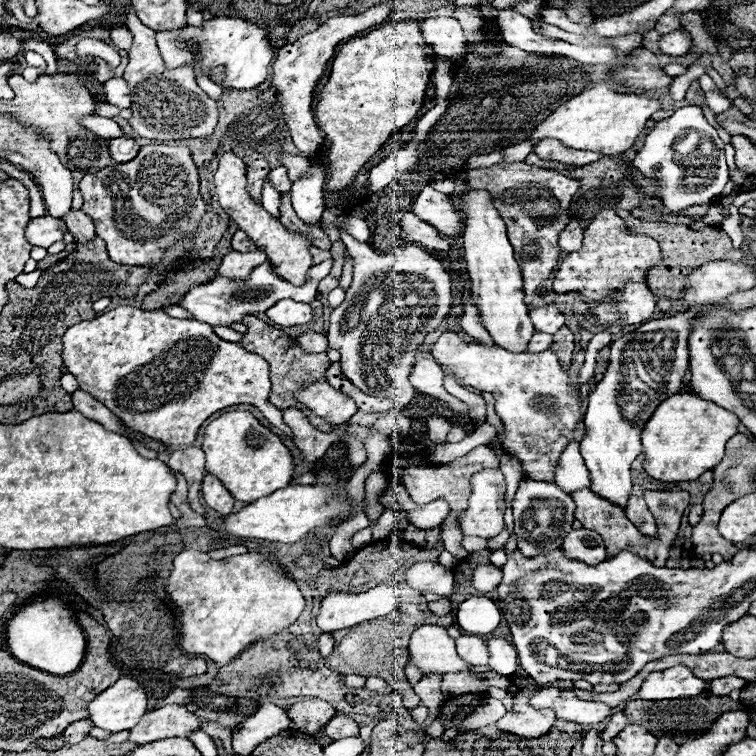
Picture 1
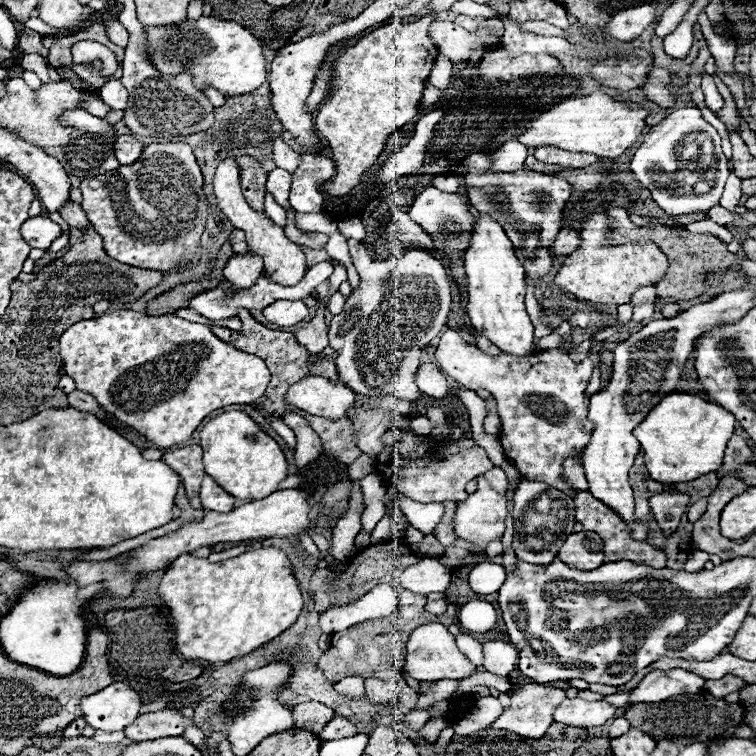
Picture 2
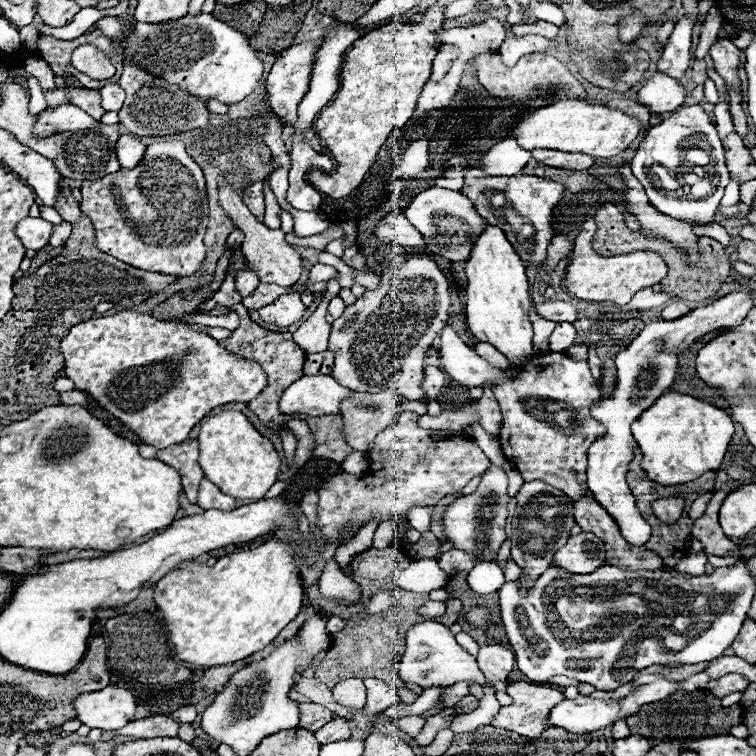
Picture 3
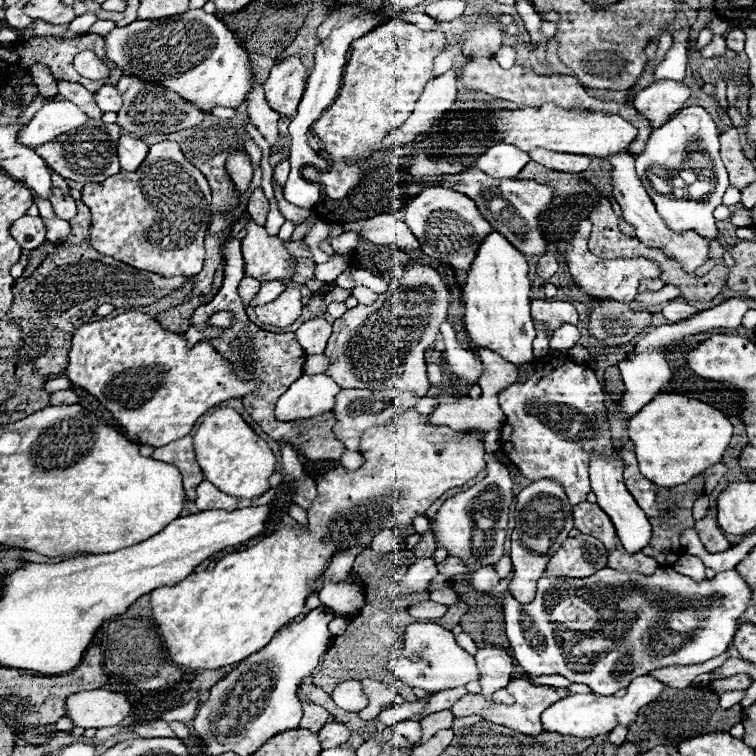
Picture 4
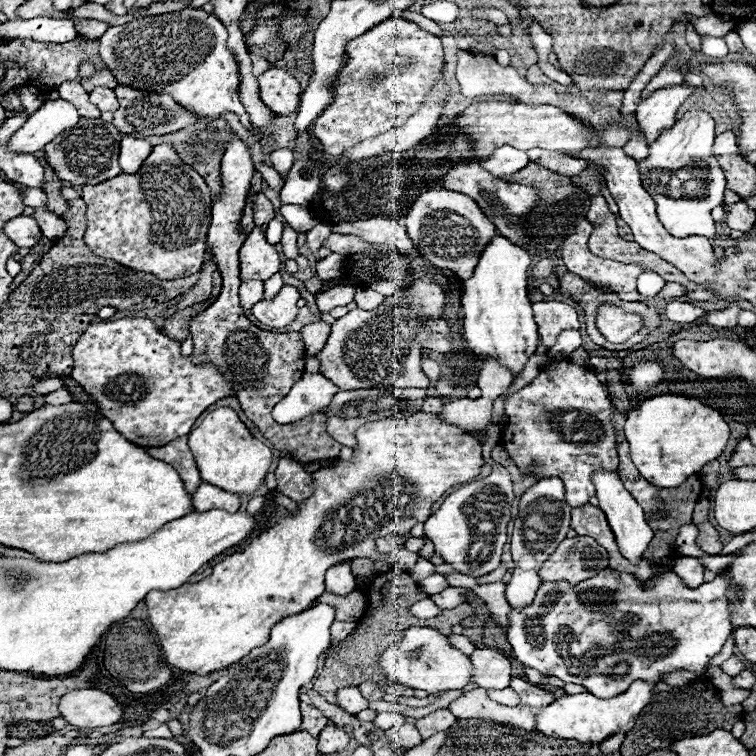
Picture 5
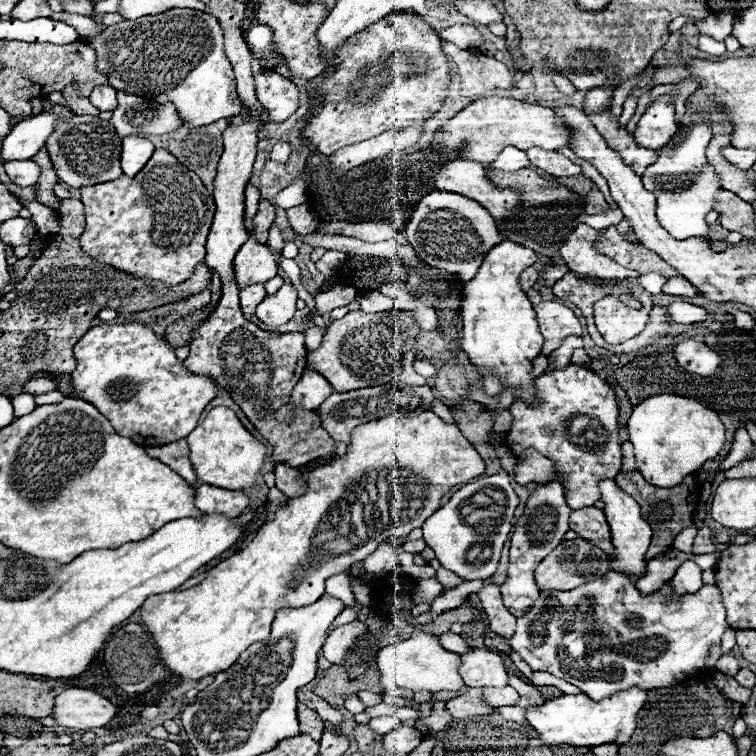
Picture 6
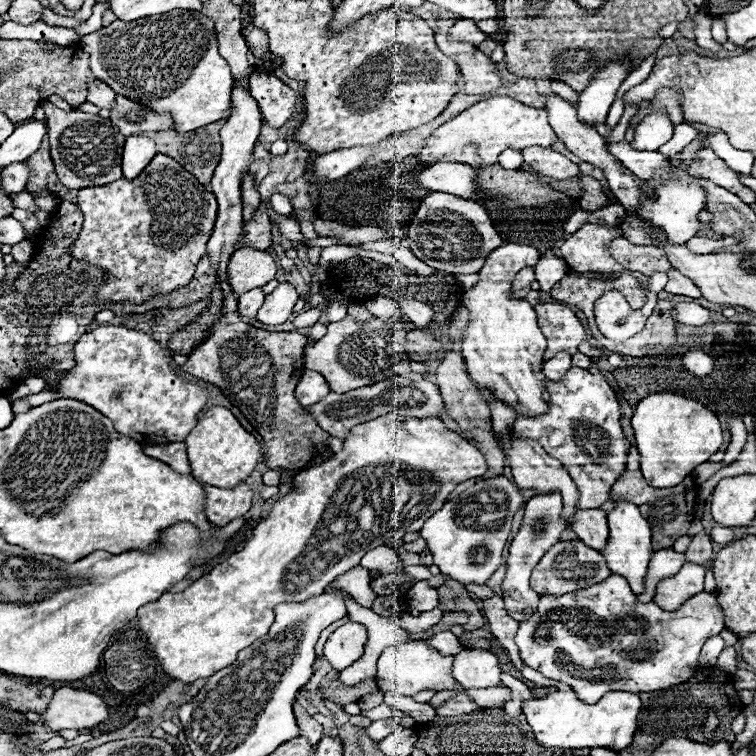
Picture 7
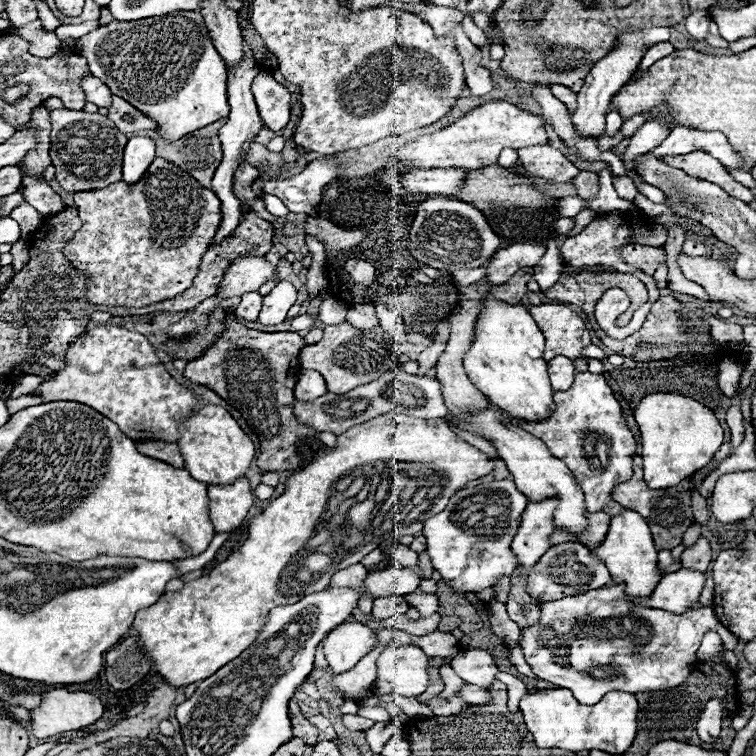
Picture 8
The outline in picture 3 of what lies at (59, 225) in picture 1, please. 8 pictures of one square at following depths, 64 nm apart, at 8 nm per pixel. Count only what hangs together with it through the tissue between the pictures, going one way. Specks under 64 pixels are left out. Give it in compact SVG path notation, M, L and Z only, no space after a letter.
M26 216L24 220L20 220L16 224L14 232L26 250L40 250L48 244L48 240L52 236L52 224L44 218Z

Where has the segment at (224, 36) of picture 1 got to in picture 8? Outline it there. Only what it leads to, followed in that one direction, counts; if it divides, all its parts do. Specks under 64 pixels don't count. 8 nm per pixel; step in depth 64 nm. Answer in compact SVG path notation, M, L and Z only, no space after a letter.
M176 12L156 18L144 18L140 22L112 20L108 26L100 26L78 38L74 48L80 56L86 56L92 76L100 78L112 90L112 94L124 98L158 124L156 132L168 144L176 142L176 138L200 130L202 126L226 118L230 112L226 100L226 64L214 50L204 20L198 12Z

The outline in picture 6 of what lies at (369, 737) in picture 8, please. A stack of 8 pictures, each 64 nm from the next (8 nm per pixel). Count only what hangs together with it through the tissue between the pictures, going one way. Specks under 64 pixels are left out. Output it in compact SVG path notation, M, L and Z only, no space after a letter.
M380 716L380 718L372 718L368 722L368 726L378 734L378 736L386 736L390 730L400 726L400 720L396 716Z

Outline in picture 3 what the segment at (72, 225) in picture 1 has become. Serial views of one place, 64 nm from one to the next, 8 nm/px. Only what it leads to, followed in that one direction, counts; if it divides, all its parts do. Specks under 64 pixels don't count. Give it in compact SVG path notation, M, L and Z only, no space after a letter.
M62 180L60 182L60 198L56 198L56 202L54 202L54 208L60 212L60 216L62 216L62 220L66 220L66 222L70 222L70 224L74 224L76 222L76 218L80 218L80 206L78 206L78 202L74 200L74 196L72 196L72 188L68 186L68 182L66 180Z

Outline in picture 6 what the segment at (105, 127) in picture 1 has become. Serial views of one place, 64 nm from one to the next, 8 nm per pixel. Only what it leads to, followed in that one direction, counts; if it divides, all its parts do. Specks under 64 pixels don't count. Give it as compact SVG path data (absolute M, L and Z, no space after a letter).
M54 106L52 112L42 112L38 116L18 122L12 132L2 142L2 162L32 158L40 146L46 144L60 118L72 118L74 112L62 106Z

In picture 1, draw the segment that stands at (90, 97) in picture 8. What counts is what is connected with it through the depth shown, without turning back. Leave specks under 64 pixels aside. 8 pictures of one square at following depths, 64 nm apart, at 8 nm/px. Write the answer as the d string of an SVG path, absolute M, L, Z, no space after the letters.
M110 78L104 82L104 98L118 108L130 108L130 90L124 78Z

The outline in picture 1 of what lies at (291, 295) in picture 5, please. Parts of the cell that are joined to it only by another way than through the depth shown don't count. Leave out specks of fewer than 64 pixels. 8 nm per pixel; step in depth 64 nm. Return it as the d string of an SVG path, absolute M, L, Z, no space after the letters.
M280 300L266 310L266 316L270 318L270 322L280 326L302 326L312 320L312 308L304 302Z

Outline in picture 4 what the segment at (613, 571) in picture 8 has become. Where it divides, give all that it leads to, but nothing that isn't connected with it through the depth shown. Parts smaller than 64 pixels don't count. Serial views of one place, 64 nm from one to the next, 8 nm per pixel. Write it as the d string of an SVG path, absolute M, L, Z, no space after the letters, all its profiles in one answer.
M620 446L614 448L612 458L600 458L596 454L590 458L590 482L592 482L592 490L596 494L597 504L610 516L624 550L628 554L636 554L650 542L652 532L650 532L650 524L648 524L646 514L636 504L632 494L626 490L624 478L622 478L624 468L622 468L622 458L618 456L618 450L620 450Z

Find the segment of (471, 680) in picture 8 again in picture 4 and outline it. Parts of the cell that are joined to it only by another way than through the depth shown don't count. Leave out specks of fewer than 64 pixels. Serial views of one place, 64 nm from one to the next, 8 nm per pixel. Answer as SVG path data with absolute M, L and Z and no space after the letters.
M488 646L488 648L480 648L474 654L474 660L480 670L482 690L486 698L490 700L492 692L508 686L510 676L512 676L512 658L508 656L506 650Z

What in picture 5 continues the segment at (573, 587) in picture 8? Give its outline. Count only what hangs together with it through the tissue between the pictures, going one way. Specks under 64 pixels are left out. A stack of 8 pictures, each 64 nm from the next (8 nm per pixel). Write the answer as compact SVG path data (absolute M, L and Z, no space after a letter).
M588 536L566 538L540 568L542 582L566 580L572 586L608 568L608 552Z

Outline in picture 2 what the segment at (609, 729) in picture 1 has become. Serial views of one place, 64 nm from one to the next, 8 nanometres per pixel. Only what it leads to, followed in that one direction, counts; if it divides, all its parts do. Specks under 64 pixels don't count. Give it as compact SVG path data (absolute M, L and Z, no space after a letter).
M620 716L620 718L616 718L616 720L612 722L612 726L610 726L610 738L624 736L628 730L630 730L630 724L628 724L628 720Z

